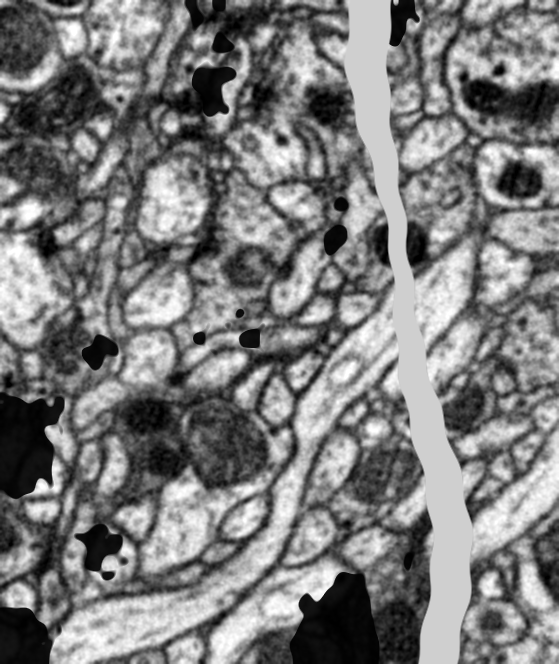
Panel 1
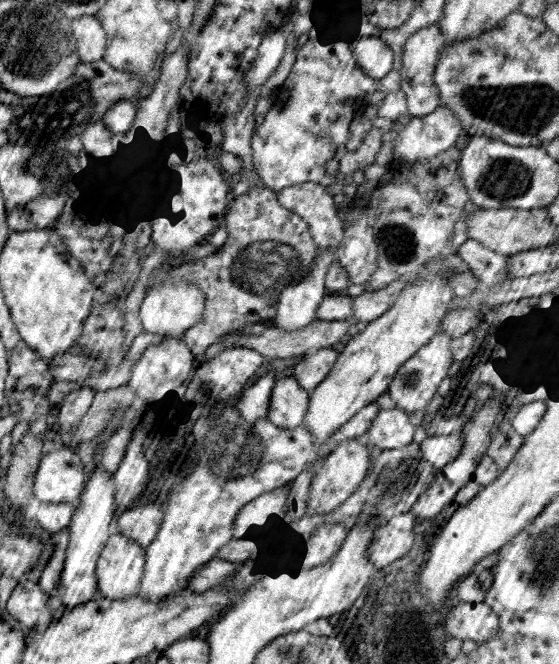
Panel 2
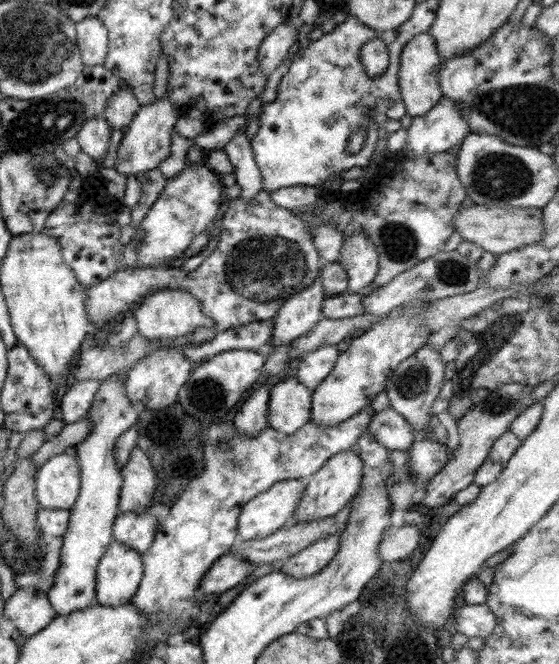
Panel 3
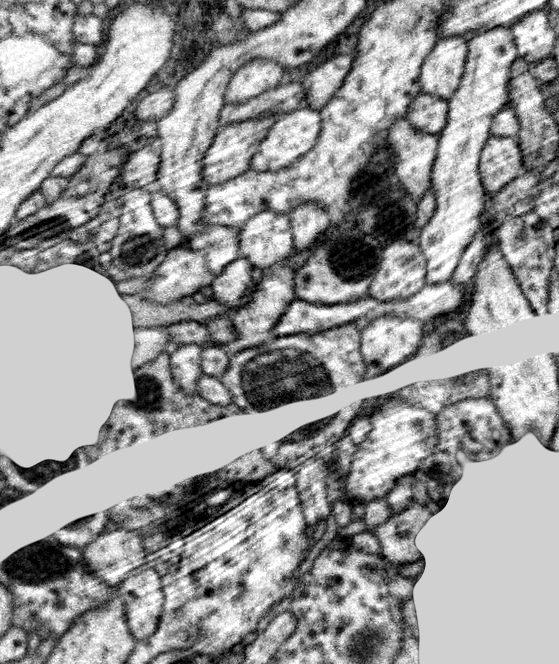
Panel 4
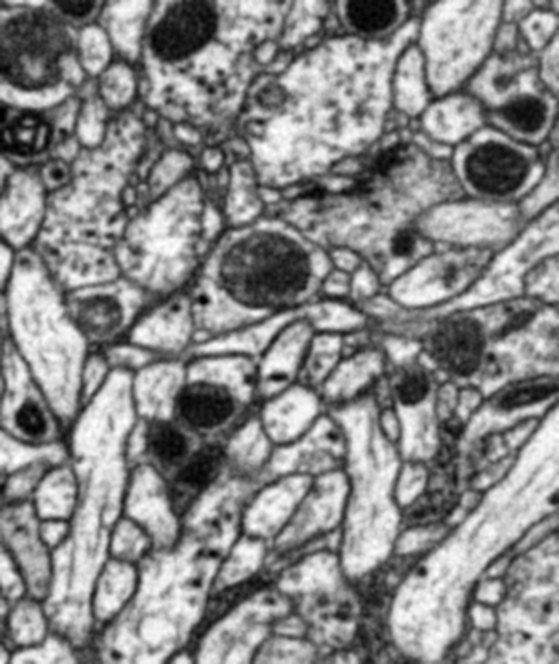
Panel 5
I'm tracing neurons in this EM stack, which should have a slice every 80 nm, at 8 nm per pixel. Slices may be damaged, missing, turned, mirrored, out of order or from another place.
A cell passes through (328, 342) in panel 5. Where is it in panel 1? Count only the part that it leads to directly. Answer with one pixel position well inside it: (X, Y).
(298, 372)

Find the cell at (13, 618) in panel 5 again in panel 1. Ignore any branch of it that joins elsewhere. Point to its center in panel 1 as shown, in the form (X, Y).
(18, 599)

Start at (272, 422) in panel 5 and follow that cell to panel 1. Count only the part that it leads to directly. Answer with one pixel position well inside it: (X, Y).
(276, 405)

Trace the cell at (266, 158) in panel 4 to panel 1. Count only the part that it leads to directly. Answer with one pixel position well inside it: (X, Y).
(245, 521)

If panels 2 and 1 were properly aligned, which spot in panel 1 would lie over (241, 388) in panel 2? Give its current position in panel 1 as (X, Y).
(232, 389)

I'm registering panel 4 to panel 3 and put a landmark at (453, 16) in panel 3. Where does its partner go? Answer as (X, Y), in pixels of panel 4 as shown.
(102, 660)

